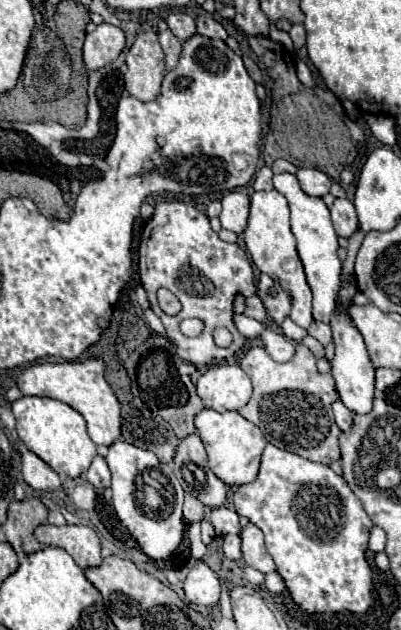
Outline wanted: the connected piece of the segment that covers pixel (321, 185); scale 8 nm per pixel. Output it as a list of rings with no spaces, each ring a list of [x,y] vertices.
[[[300,168],[296,172],[296,178],[300,182],[300,188],[306,194],[310,194],[310,196],[324,196],[324,194],[328,194],[330,184],[332,184],[332,180],[324,172],[320,172],[316,168]]]

